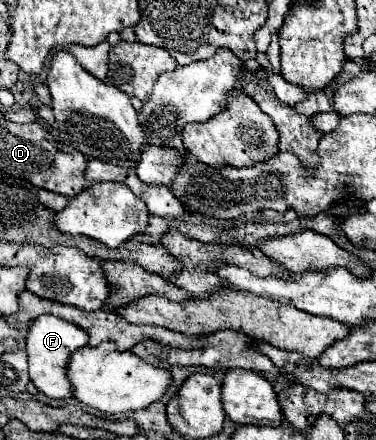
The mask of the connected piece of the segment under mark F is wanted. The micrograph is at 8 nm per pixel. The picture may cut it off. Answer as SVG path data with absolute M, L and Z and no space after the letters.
M52 314L36 318L36 322L28 326L28 338L26 338L30 380L34 382L34 386L48 398L68 398L70 396L70 384L66 378L68 358L76 348L82 348L86 342L88 334L84 330L78 330L78 326L70 322L64 322Z

